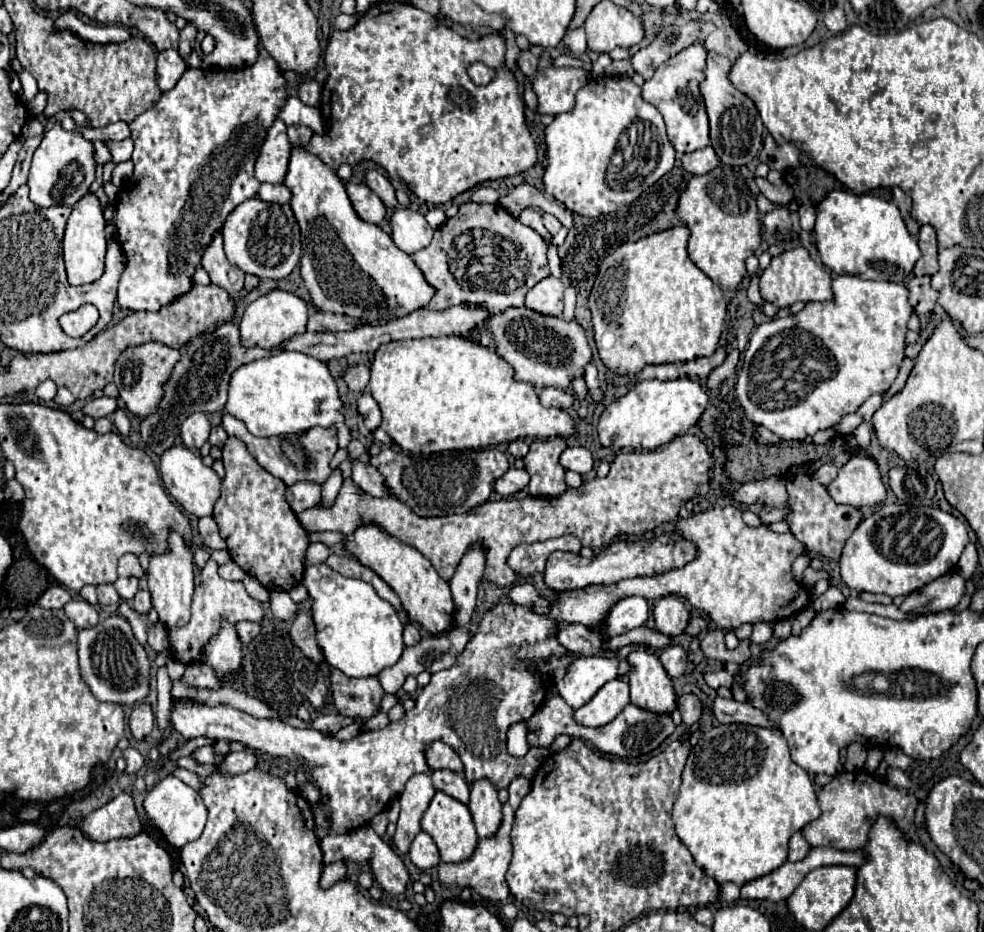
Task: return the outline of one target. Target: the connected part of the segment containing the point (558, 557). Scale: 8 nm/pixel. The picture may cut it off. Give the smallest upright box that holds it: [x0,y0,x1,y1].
[545,534,695,592]

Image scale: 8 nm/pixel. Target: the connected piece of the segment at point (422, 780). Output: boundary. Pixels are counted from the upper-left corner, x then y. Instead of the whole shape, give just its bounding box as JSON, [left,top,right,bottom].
[393,774,435,856]

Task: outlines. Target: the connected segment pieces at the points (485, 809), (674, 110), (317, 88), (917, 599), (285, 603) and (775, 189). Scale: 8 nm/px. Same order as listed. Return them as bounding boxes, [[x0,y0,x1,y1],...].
[[469,780,501,838],[643,44,709,154],[299,80,321,107],[899,574,965,614],[271,592,297,620],[755,178,793,204]]

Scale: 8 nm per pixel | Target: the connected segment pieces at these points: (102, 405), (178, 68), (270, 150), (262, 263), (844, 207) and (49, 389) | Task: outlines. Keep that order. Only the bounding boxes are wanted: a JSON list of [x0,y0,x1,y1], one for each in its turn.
[[83,396,117,420],[157,50,185,90],[255,118,291,184],[223,198,301,280],[813,190,921,284],[35,380,57,402]]

